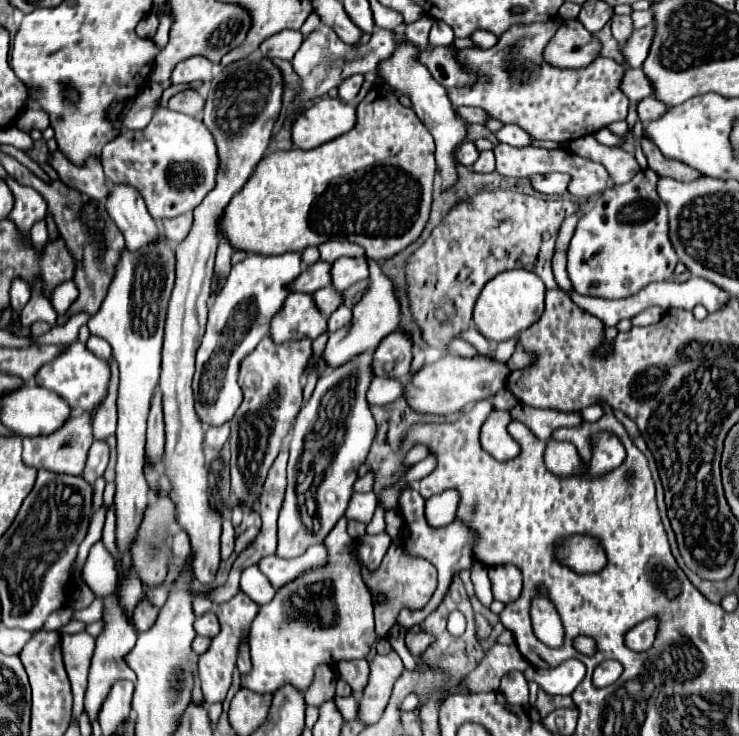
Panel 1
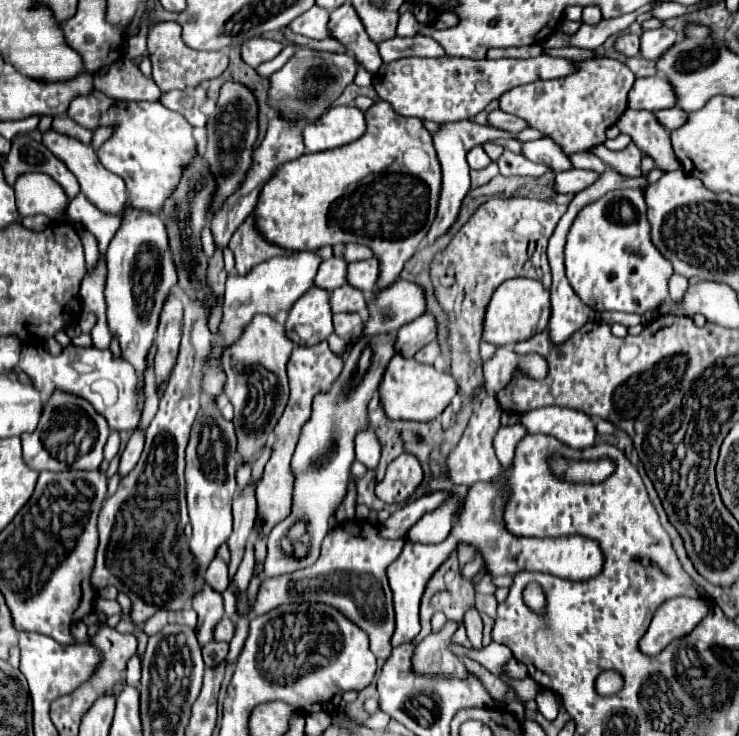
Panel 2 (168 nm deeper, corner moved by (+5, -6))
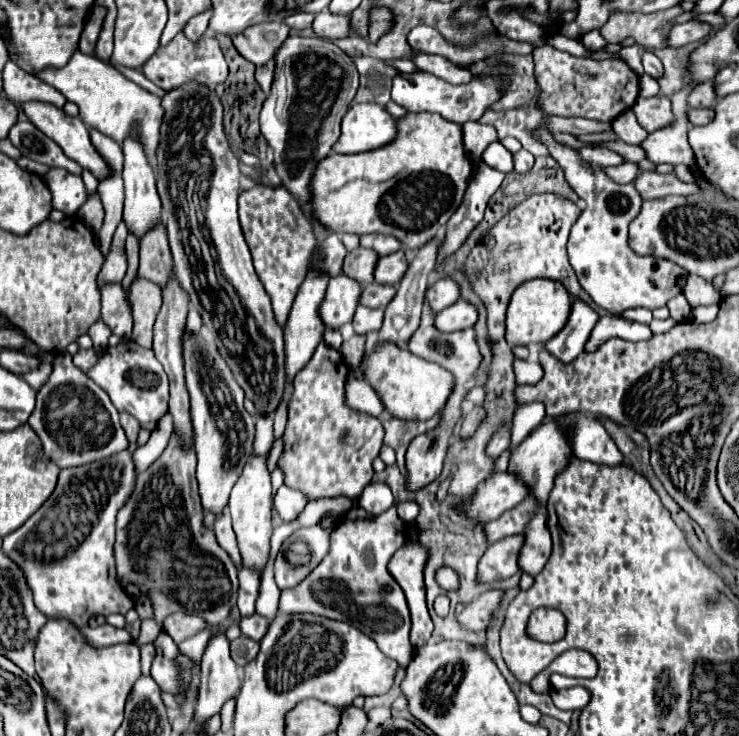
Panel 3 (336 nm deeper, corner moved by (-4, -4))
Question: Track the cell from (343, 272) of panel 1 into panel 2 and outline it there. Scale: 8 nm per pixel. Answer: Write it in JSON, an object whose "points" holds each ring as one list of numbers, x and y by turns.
{"points":[[368,258,362,262,352,262,348,266,348,284,356,286,364,294,372,294,376,288,376,280,380,274,380,262,378,258]]}

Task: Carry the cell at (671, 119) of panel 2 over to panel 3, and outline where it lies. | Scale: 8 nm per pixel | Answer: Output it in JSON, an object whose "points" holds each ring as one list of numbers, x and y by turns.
{"points":[[689,108,687,110,687,120,693,126,703,126,703,124,711,122,713,116,715,116,715,112,711,108]]}

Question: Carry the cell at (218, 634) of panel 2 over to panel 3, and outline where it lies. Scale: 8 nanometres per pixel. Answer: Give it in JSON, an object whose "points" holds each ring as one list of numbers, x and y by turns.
{"points":[[253,614,249,618,241,618,239,626,241,626,241,634,259,642,263,638,263,634,267,632,267,624,269,624,269,618,265,616,259,616,259,614]]}

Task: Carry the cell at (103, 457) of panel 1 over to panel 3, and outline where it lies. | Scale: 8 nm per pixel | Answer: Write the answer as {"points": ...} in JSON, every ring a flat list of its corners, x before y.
{"points":[[125,412,121,414,121,426,123,426,123,430,125,430,125,434,127,434,127,440,129,440,129,446,131,446,131,452,137,448,137,444,135,444,135,440,137,440,137,434,139,434,139,422,137,420,131,420,131,416,127,416]]}

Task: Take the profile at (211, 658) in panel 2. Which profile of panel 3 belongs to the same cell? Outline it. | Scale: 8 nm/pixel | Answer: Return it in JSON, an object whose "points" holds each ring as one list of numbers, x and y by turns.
{"points":[[239,636,231,642,231,658,237,666,245,666,249,660,253,660,259,652,259,644,253,640,247,640,247,636]]}

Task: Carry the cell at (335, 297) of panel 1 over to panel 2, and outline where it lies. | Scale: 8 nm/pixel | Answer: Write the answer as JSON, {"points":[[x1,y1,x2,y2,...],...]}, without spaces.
{"points":[[340,286,332,292,332,310,334,312,360,312,366,316,366,298,364,292,352,286]]}

